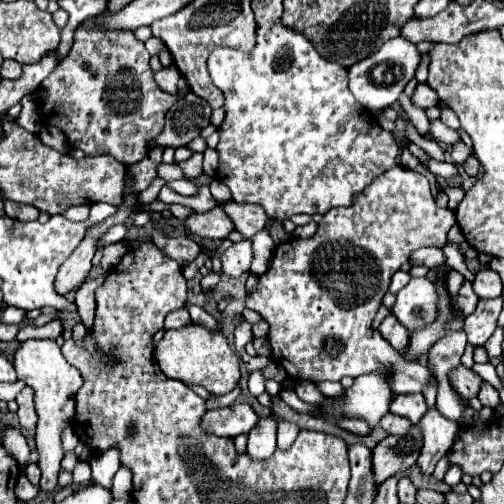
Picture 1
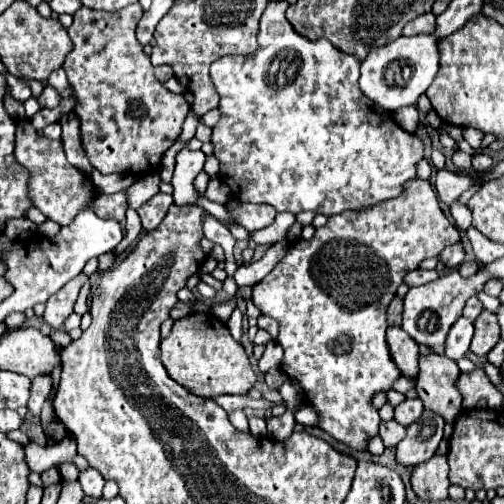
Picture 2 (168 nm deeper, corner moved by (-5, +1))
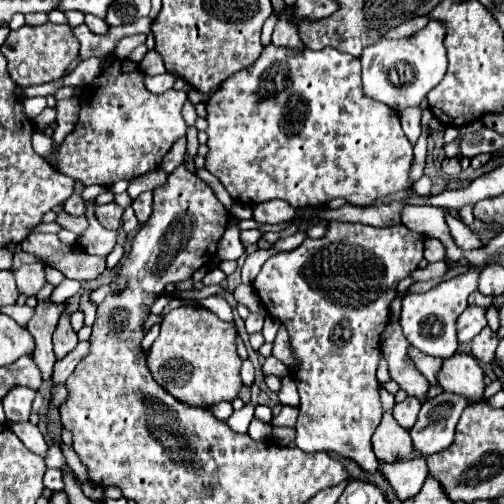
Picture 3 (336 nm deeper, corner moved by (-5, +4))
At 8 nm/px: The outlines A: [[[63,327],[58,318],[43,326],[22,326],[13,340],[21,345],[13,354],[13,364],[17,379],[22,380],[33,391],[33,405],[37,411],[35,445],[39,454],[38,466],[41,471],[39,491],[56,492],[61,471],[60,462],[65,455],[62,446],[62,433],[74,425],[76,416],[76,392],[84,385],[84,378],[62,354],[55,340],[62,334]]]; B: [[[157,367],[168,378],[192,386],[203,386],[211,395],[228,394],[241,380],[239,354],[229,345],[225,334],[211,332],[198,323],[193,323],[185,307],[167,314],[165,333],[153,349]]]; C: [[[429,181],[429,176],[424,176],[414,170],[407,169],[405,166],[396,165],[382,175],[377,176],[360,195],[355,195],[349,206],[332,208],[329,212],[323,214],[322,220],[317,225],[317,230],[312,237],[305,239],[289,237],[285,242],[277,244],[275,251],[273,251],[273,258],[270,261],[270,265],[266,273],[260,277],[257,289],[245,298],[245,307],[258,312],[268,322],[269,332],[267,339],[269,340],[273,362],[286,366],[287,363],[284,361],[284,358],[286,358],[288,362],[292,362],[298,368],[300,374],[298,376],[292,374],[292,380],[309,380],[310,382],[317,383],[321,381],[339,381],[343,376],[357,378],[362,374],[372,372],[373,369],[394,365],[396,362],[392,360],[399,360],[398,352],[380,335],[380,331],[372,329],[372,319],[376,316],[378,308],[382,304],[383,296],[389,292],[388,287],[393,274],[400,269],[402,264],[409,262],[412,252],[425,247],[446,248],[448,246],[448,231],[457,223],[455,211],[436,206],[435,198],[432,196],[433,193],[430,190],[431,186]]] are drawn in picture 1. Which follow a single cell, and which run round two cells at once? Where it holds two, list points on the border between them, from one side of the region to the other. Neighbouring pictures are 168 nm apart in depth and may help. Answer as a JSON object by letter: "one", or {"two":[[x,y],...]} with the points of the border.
{"A":{"two":[[54,340],[51,338],[26,339],[20,343]]},"B":{"two":[[193,323],[179,327],[165,329]]},"C":"one"}

